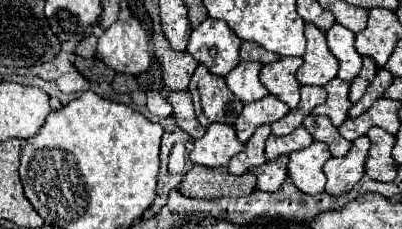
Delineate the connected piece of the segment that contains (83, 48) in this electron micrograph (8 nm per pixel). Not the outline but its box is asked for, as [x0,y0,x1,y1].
[75,35,97,57]

